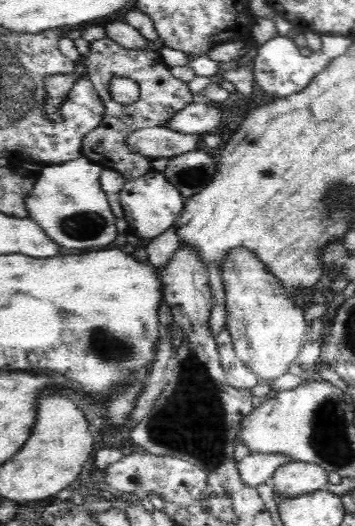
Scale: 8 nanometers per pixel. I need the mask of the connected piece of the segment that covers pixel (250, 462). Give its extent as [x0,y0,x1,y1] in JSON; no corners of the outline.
[238,453,291,488]

